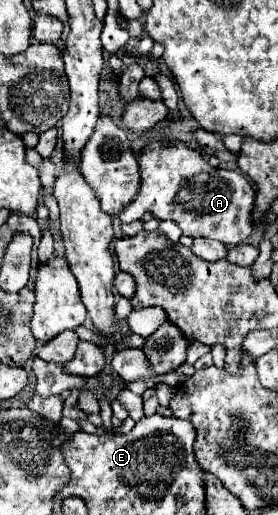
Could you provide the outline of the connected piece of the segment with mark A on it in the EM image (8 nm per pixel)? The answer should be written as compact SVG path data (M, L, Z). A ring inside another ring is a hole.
M162 139L162 141L152 141L148 143L140 157L140 175L142 175L142 189L138 197L122 211L122 221L136 221L142 217L142 213L152 211L154 217L158 219L172 219L180 225L184 235L190 237L208 237L222 241L224 245L240 245L248 239L248 235L254 229L254 219L252 219L252 209L256 201L256 187L238 171L228 171L220 167L210 167L204 157L192 149L184 141L176 139Z

